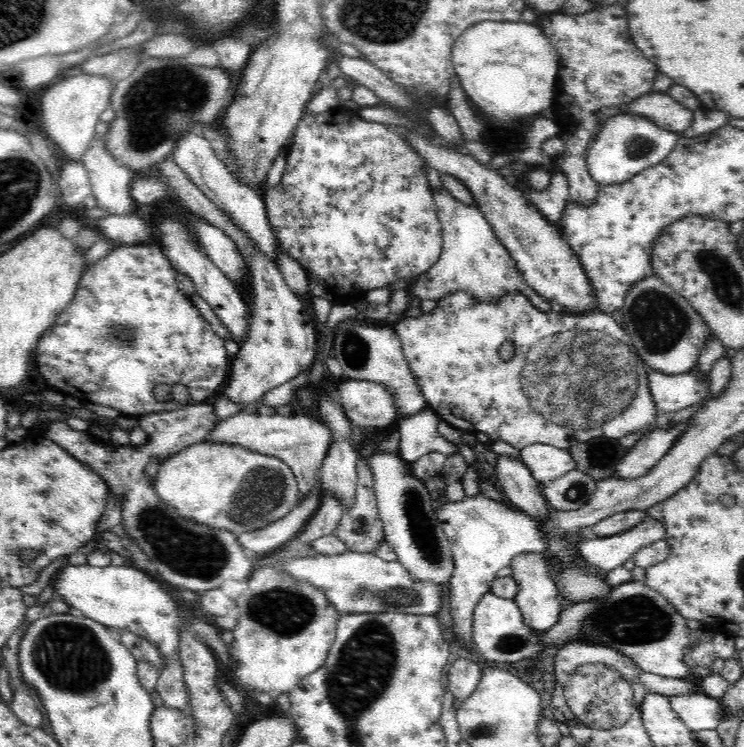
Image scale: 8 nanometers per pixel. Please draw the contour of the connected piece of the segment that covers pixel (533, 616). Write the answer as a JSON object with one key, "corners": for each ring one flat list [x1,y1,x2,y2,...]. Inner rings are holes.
{"corners":[[525,553,524,555,517,555,510,563,510,567,514,569,512,577,518,583,518,594,516,594,514,599,522,613,525,625,538,636,542,632,548,632,558,622,562,607,559,596,557,596,558,589,556,583,553,581,550,569,546,565,547,561,544,560,543,555,542,553]]}

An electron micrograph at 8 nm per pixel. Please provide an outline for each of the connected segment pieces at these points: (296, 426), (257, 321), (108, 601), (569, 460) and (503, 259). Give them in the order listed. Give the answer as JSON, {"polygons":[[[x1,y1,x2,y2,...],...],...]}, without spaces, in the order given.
{"polygons":[[[237,413,214,426,210,436,204,441,237,444,244,448,260,452,268,456,278,457,293,470,297,480,299,496,318,486,319,470,323,465,326,453,332,444,332,432,326,423,308,414,259,415]],[[170,155,158,162,159,174,168,179,174,187,176,197,185,210,198,214,216,228,221,228,229,236,247,262,254,287,254,308,249,317,248,338,238,353,231,359,231,367,222,393,237,405,249,405,260,400,273,388,296,378,300,372,312,368,316,360,318,326,313,314,304,302,288,287,280,273,276,261,262,254,245,232,232,224,221,210,206,198,190,177,176,164]],[[129,564,108,567,66,565,55,578,57,598,62,598,77,613,109,627,115,633,120,630,133,632,159,648,161,656,165,656,165,665,160,672,156,689,164,705,184,710,188,705,188,691,184,683,178,646,180,630,186,622,178,610,178,598,170,592,171,587]],[[536,443,526,446,520,450,519,458,540,484,545,484,576,469,576,462,568,450,549,444]],[[445,187,434,190,433,193,437,217,442,225,442,252,434,267,412,280,414,296,420,300,437,301,455,292,466,292,466,295,480,303,493,304,511,292,520,292,536,309,548,314,551,310,550,303,526,285,522,274,516,269,514,259,501,240,495,237,493,228,477,205,460,202]]]}

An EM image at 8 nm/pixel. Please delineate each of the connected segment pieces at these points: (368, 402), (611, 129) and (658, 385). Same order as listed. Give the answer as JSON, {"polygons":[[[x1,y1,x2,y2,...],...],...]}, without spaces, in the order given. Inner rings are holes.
{"polygons":[[[343,379,335,397,354,428,391,428,398,414,393,394,377,382]],[[712,110,700,112,698,118,694,118,693,123,681,133,661,129,654,121,639,114,608,112,594,140,587,148,587,167,590,176,599,185,623,183,645,168,660,164,674,150,681,136,694,138,709,134,712,130,714,130]],[[647,368,647,379,653,396,653,402,660,412,680,412,702,404,709,395,706,376,696,370,686,374,670,376]]]}

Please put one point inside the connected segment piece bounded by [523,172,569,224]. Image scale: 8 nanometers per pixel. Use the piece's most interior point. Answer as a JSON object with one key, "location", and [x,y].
{"location":[552,202]}

